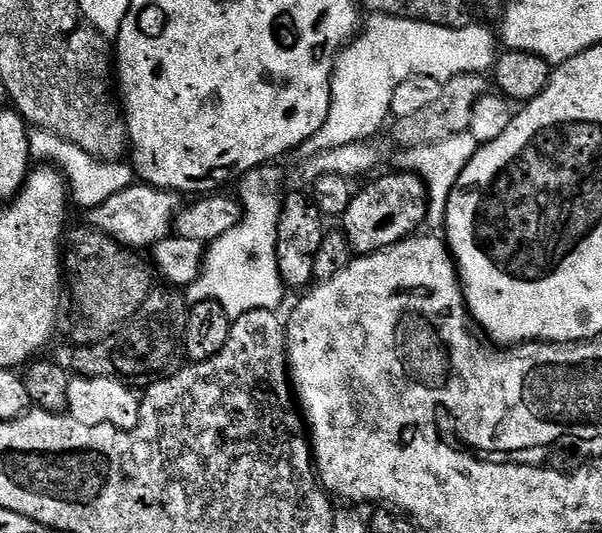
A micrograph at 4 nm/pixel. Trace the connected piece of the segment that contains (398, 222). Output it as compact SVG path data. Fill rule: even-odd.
M389 172L385 177L370 182L361 193L359 190L344 213L342 231L352 244L353 254L377 253L397 245L413 236L419 230L416 228L428 217L430 198L423 178L417 173Z

